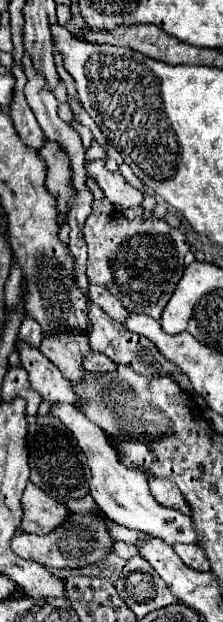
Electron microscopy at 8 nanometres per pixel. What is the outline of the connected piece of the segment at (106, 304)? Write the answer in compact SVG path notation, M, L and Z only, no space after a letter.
M91 283L89 285L89 297L91 297L91 301L93 303L97 303L109 317L113 317L115 321L123 321L129 313L127 313L127 309L121 305L121 301L119 299L115 299L105 287L101 287L101 285L95 285L95 283Z

